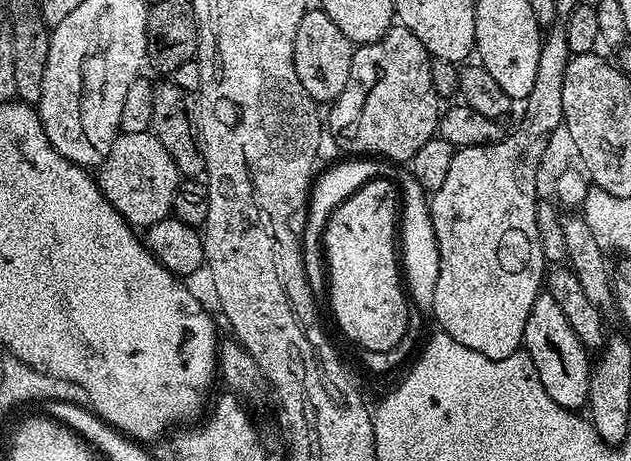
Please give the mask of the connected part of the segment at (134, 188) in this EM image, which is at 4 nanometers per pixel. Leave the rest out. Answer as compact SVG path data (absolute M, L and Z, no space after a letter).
M150 132L120 133L109 156L98 167L99 190L117 208L117 212L132 228L146 228L165 220L171 214L173 196L177 192L181 175L173 156L165 152L165 144Z

